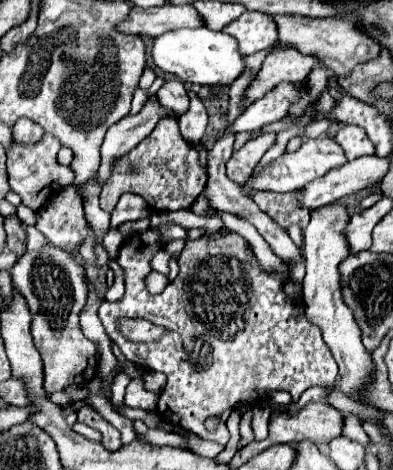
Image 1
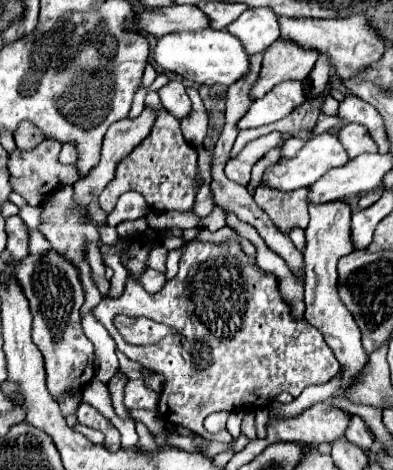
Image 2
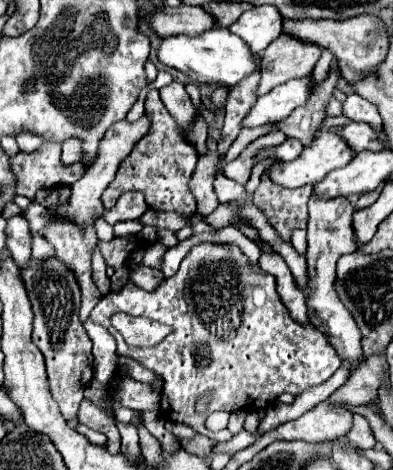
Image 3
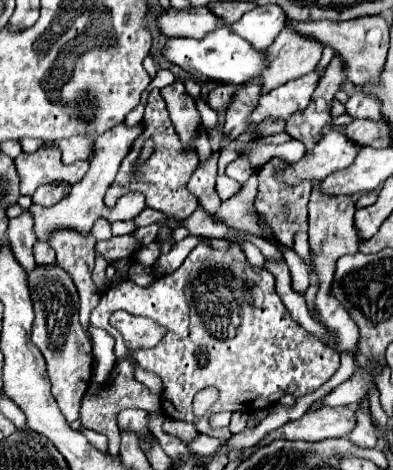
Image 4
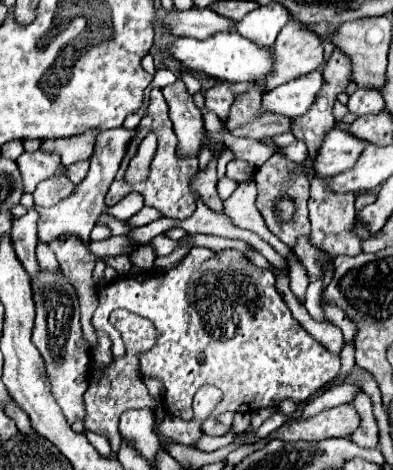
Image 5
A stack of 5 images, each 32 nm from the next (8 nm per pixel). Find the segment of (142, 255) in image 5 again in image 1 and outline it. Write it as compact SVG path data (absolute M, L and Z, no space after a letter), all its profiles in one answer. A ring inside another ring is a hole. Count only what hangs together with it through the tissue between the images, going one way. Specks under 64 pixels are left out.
M162 248L162 250L158 250L158 254L156 254L156 256L154 256L154 260L152 260L152 268L154 268L156 272L160 272L160 274L168 276L168 272L170 272L168 262L170 262L170 254Z

